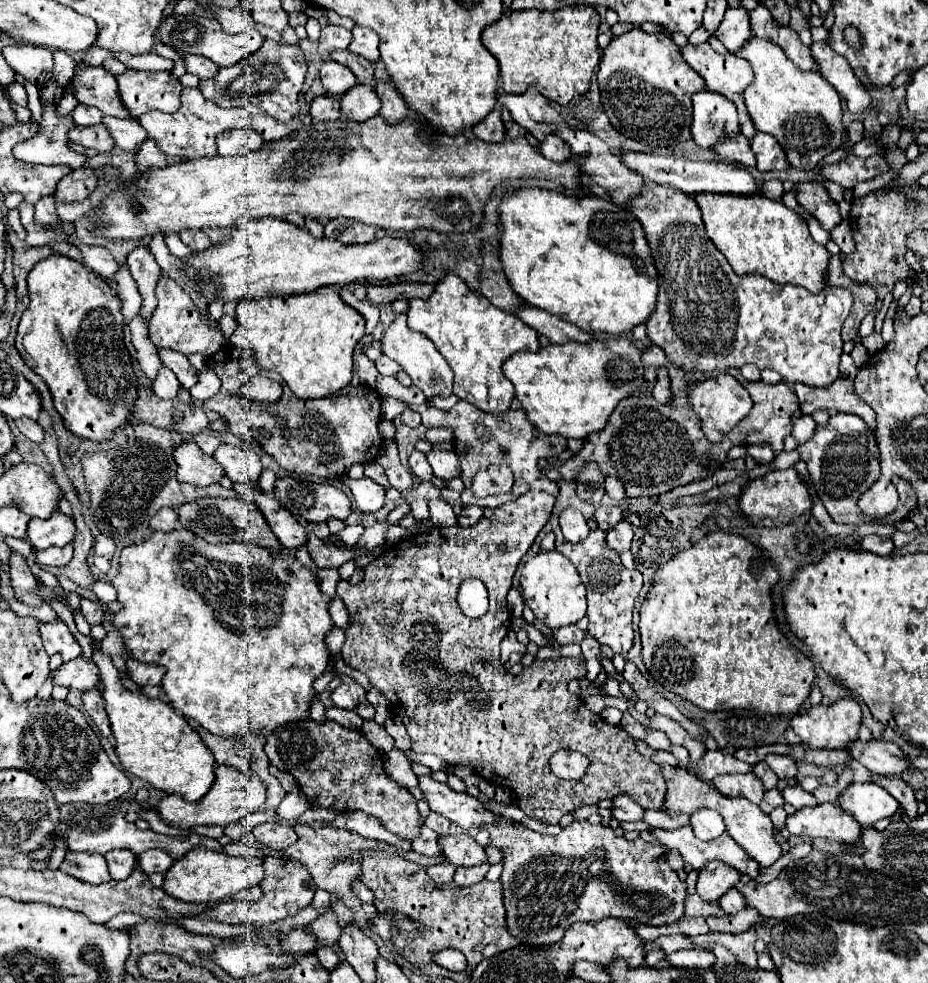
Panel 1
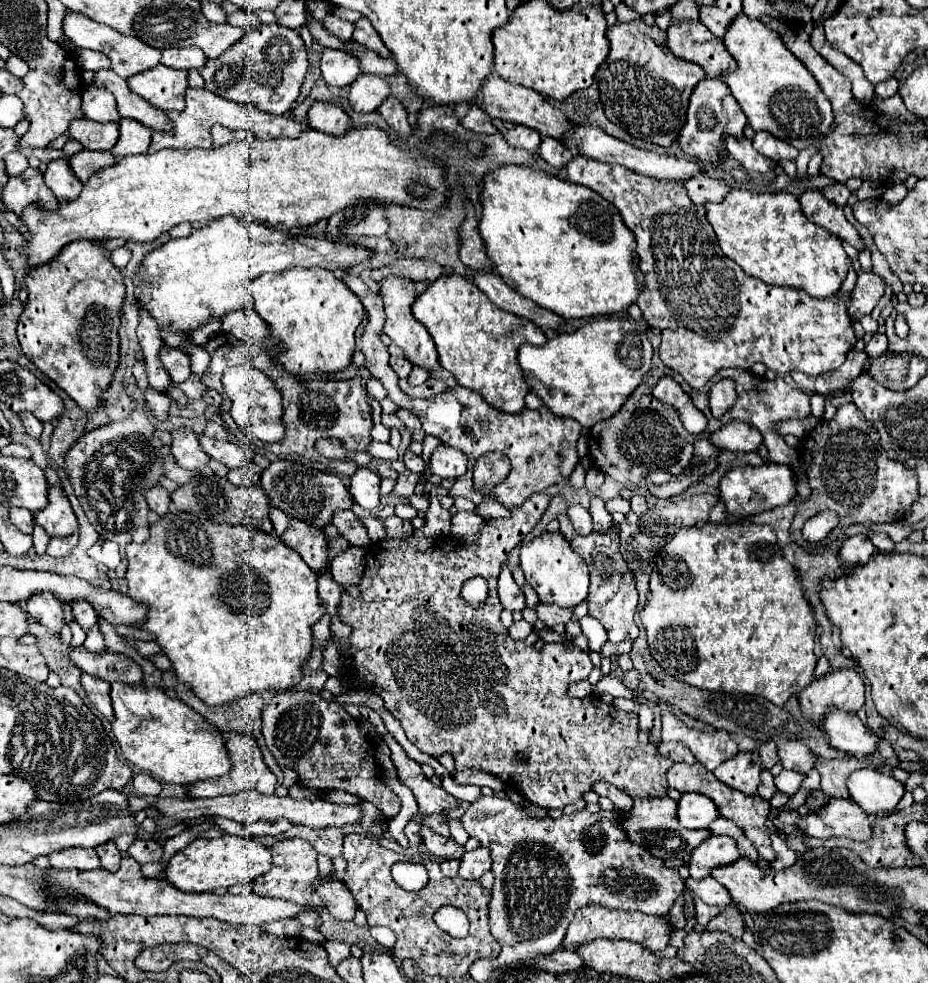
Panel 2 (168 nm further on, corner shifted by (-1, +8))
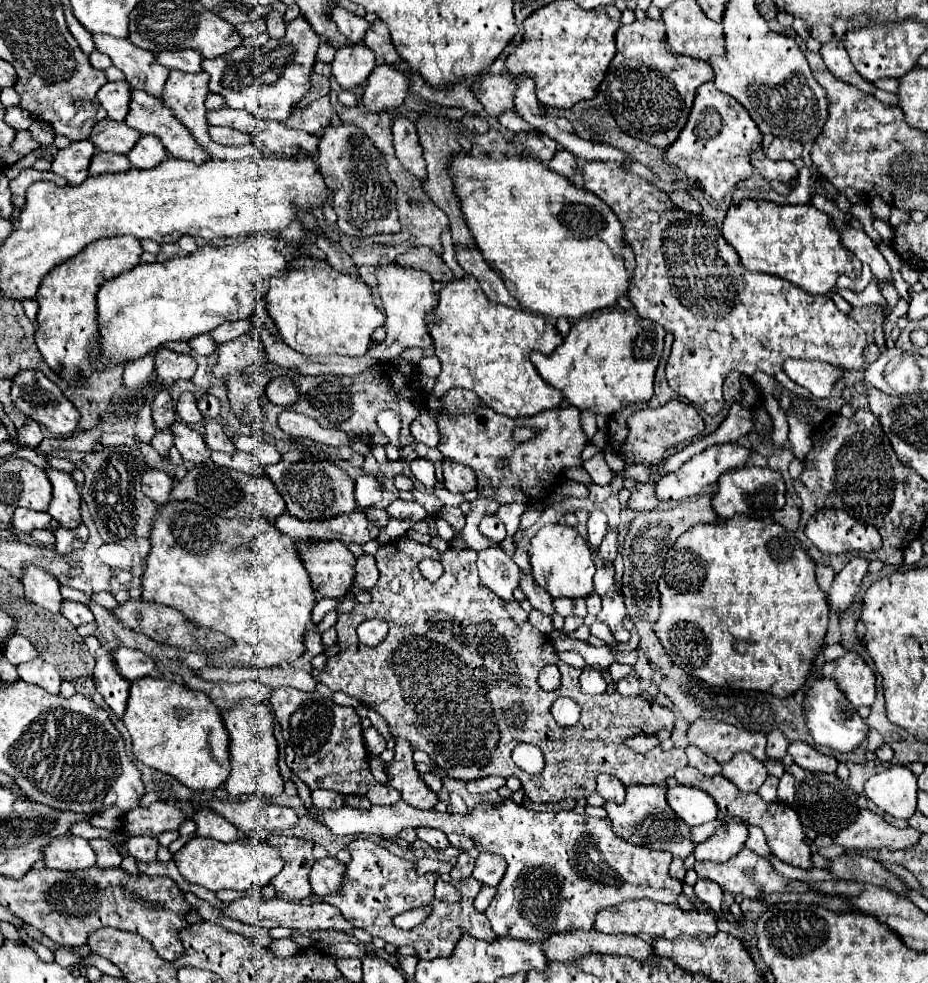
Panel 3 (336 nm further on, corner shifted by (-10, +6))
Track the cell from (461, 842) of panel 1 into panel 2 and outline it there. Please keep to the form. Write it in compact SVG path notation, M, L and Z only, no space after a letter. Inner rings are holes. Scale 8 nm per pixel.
M422 825L420 835L424 839L426 849L432 855L436 855L438 859L462 859L462 855L466 853L464 845L458 845L452 837L442 837L442 835L430 831L430 827L424 827Z

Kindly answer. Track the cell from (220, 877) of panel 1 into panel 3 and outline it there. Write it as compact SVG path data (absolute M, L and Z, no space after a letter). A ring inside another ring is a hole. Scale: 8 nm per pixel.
M193 837L183 845L181 851L175 853L175 863L179 873L195 885L203 885L217 892L224 889L247 891L247 889L263 889L269 881L283 869L283 859L275 847L265 841L253 837L241 837L231 843L221 843L205 837Z

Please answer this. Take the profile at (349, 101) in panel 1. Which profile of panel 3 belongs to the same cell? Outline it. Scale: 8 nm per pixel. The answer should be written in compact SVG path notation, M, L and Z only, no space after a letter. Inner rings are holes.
M377 65L367 79L363 105L369 111L395 111L405 103L409 93L409 73L393 65Z

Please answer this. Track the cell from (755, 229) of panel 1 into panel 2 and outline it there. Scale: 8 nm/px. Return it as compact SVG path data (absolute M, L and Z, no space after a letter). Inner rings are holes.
M732 189L720 203L706 203L708 221L716 231L720 249L738 263L746 275L758 277L770 285L800 287L812 297L834 295L850 269L850 259L840 239L822 231L806 219L796 195L756 193L748 189Z

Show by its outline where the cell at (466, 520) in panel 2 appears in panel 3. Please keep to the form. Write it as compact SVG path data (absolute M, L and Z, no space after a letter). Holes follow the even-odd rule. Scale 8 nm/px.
M485 515L481 519L481 525L479 525L481 533L493 541L503 541L505 539L505 525L501 523L501 519L497 519L495 515Z

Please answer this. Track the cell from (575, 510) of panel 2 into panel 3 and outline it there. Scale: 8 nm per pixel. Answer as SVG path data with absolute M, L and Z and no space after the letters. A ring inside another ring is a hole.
M593 511L587 521L587 541L591 547L599 547L607 533L607 515L603 511Z

